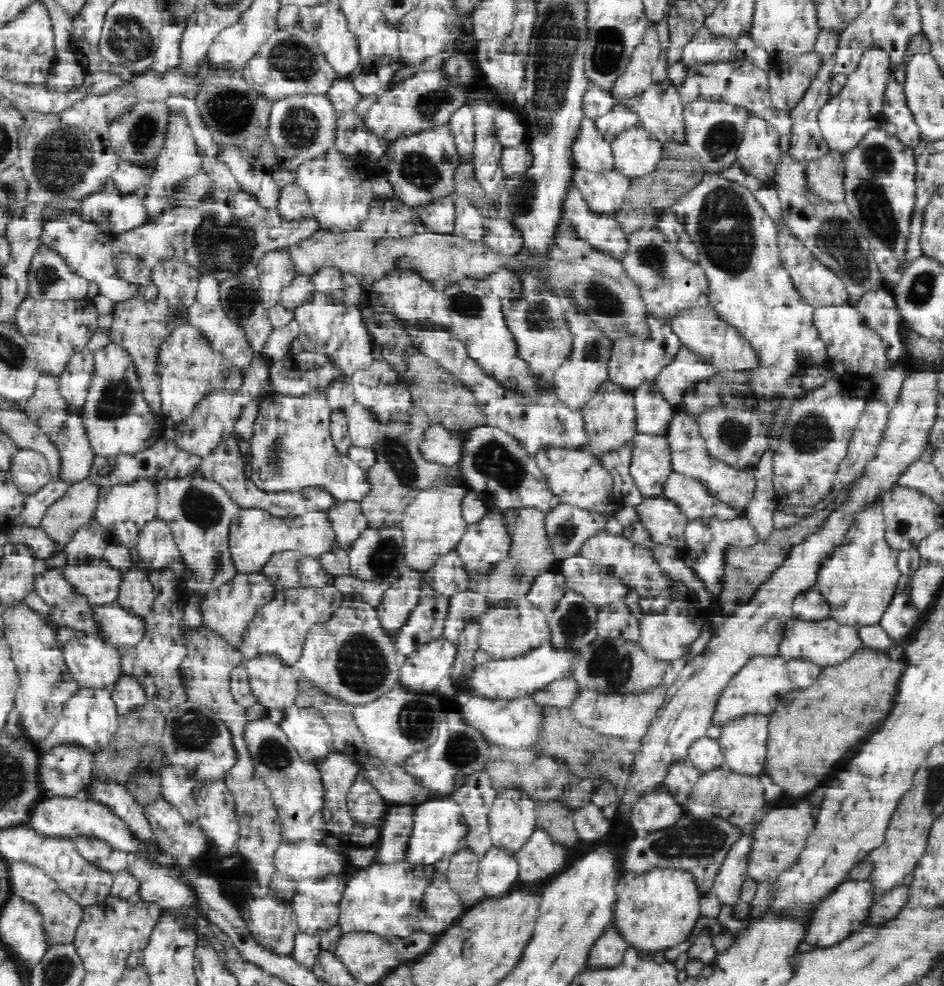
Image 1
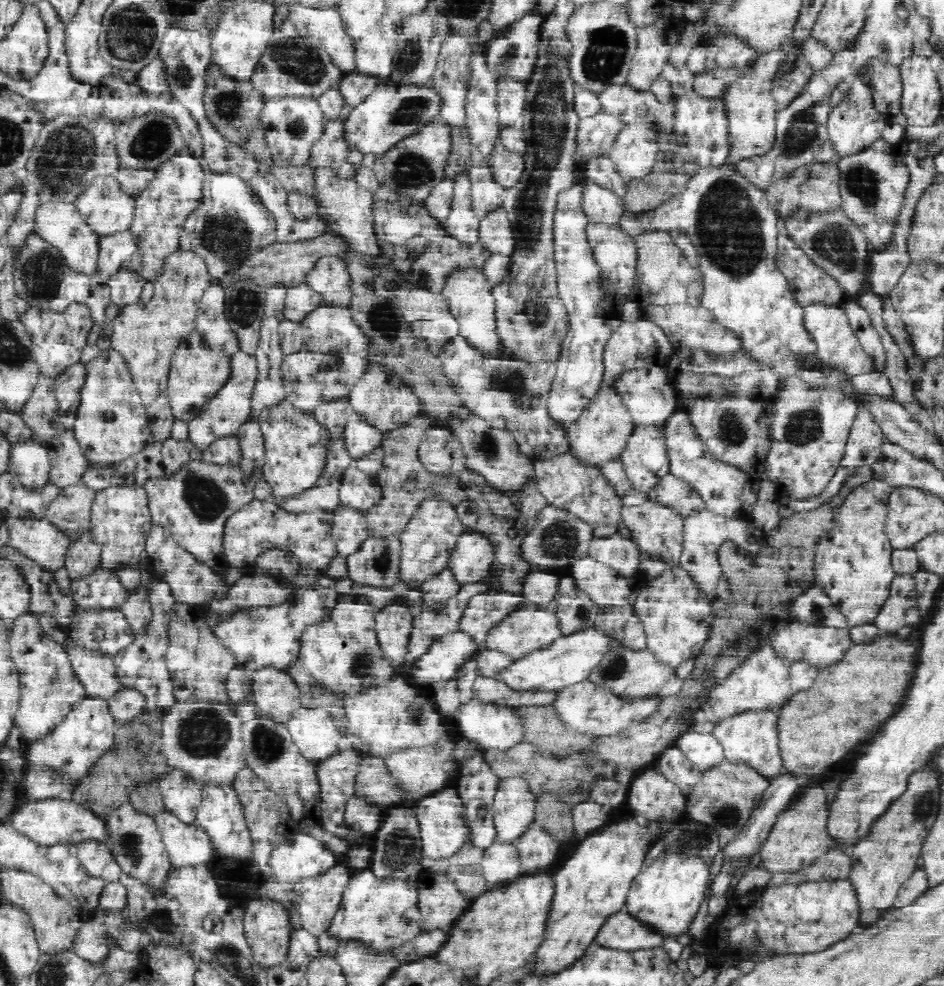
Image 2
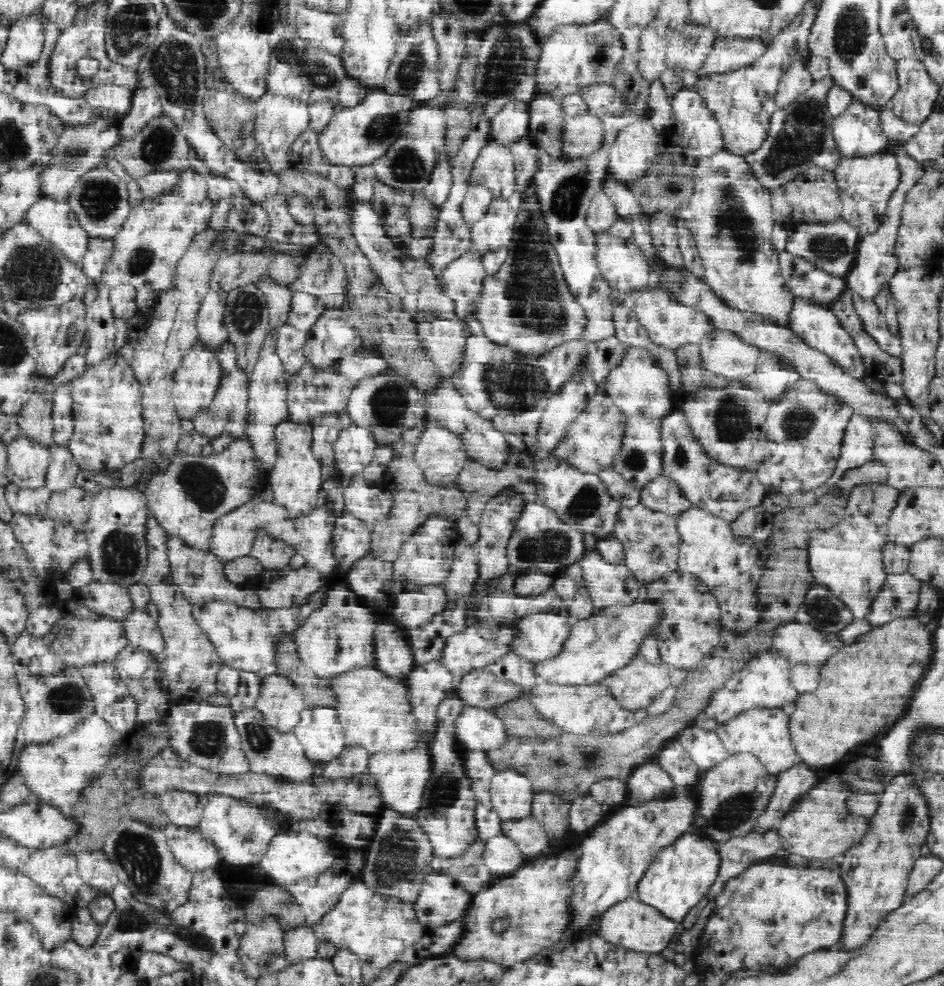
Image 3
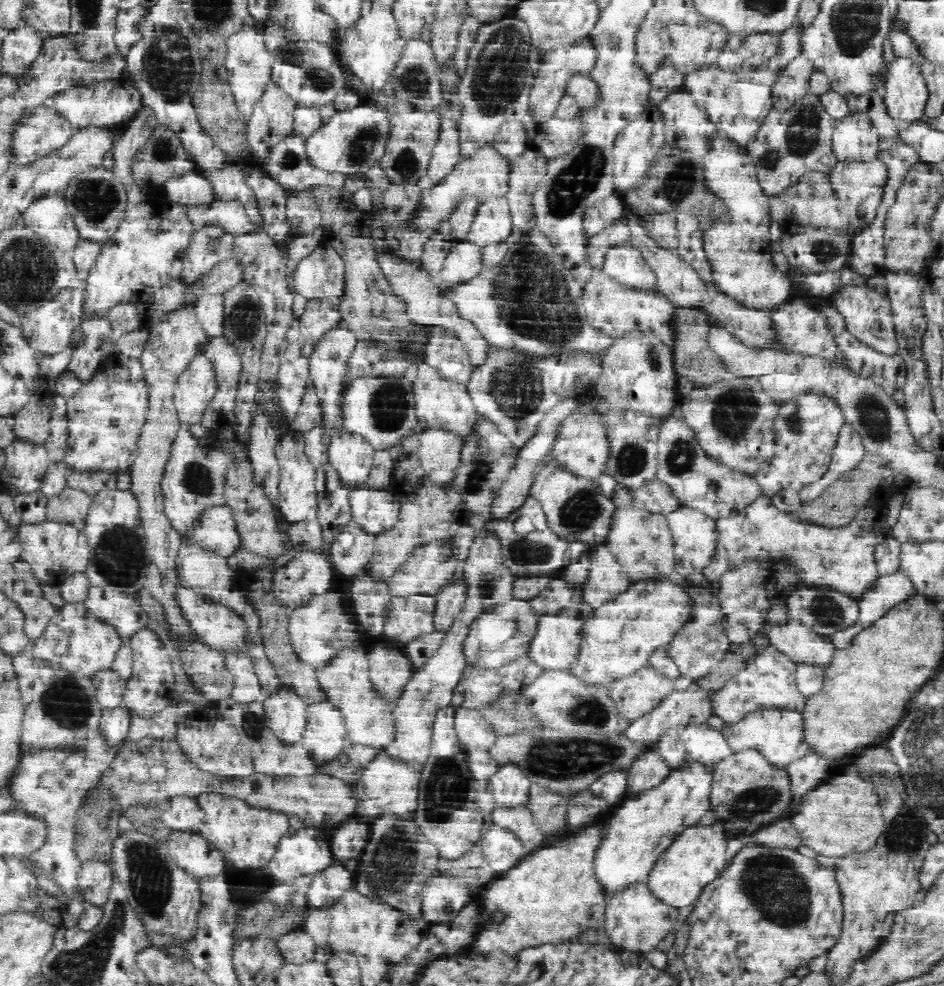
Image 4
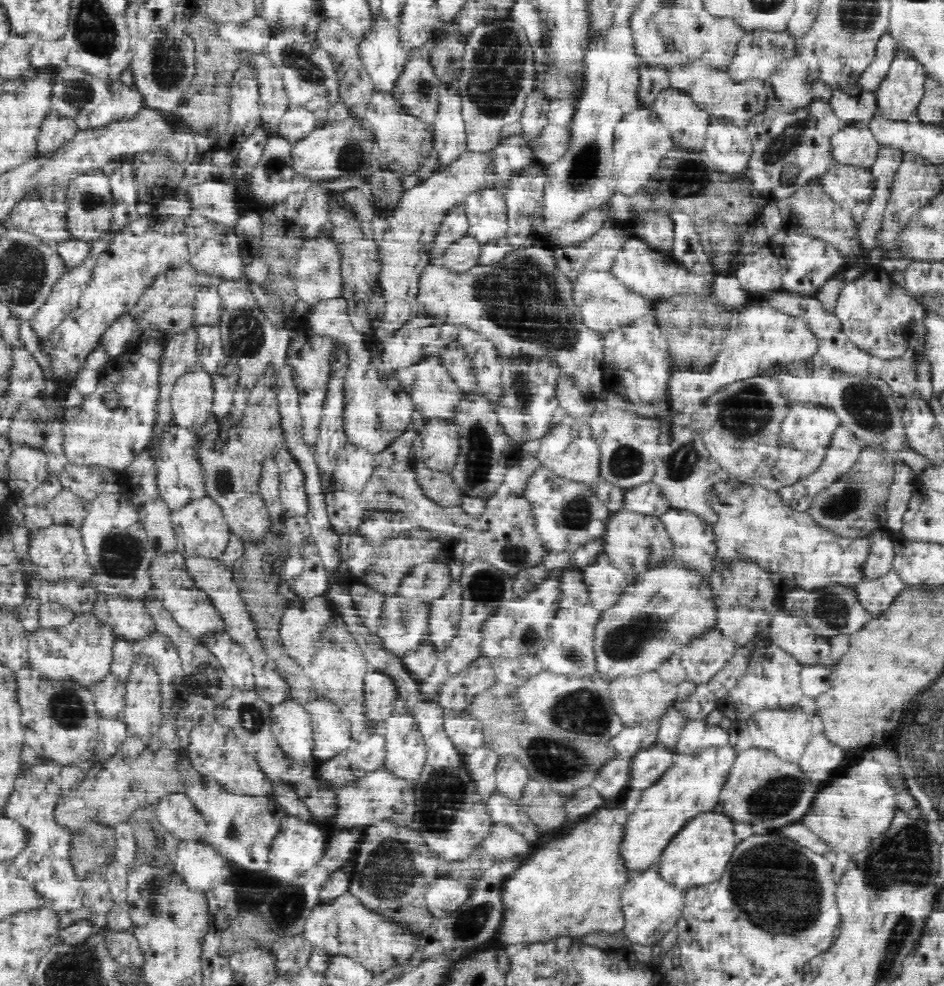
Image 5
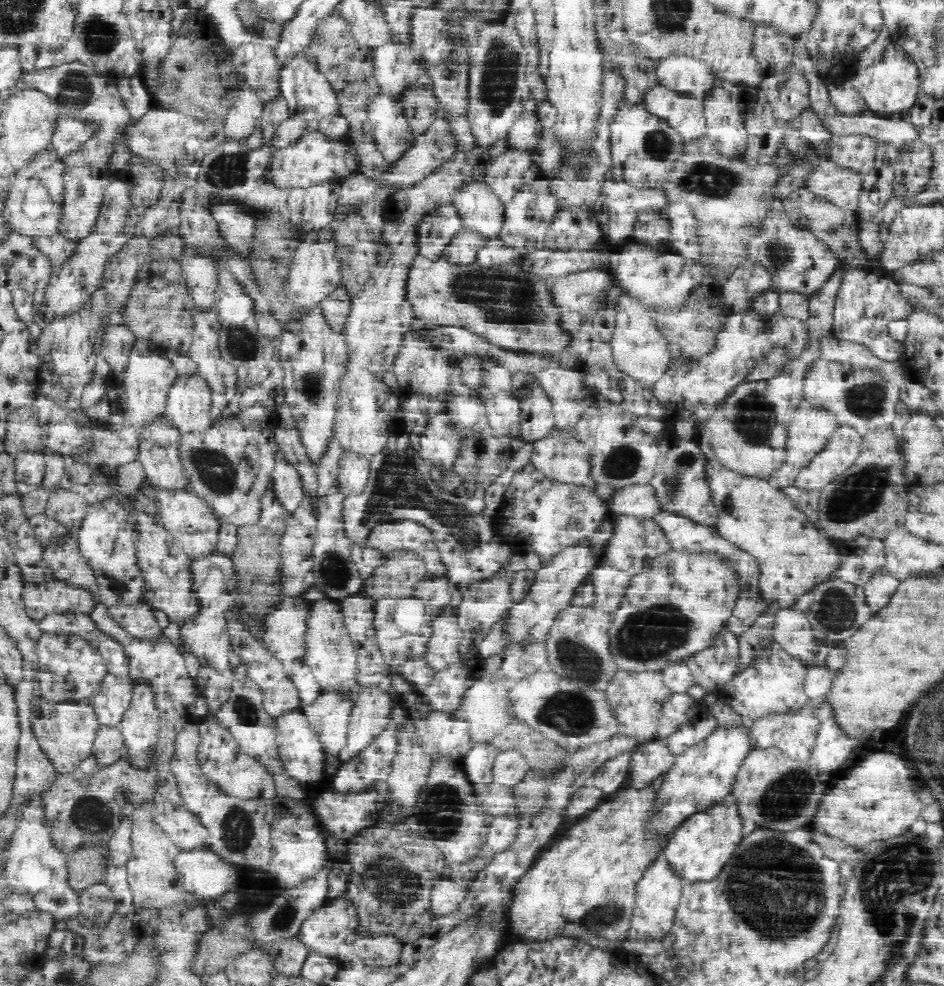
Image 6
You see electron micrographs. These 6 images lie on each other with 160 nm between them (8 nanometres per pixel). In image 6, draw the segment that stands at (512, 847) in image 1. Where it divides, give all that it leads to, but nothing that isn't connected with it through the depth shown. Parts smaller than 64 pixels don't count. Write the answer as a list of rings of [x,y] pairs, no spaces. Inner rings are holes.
[[[518,750],[498,752],[493,764],[493,781],[510,790],[521,783],[530,770],[530,764]]]

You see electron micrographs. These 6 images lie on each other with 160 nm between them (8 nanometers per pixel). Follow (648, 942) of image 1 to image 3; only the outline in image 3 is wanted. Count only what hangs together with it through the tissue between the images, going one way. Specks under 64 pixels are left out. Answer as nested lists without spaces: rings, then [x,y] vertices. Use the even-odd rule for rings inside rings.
[[[699,830],[684,833],[671,846],[660,850],[638,884],[638,898],[677,923],[682,922],[691,908],[700,904],[720,870],[721,858],[714,844],[708,844],[708,836]]]

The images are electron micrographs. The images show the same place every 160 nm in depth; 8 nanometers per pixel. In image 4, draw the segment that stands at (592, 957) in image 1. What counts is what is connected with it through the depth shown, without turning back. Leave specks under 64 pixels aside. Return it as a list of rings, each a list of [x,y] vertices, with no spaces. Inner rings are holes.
[[[647,881],[629,884],[608,895],[608,899],[607,921],[604,926],[611,940],[610,944],[630,952],[645,954],[654,949],[660,940],[668,936],[668,932],[684,914],[683,910],[656,897]]]

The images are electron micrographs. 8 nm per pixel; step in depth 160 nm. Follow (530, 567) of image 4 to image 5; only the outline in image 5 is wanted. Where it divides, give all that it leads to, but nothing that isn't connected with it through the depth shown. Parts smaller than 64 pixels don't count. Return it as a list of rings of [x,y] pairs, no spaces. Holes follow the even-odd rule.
[[[413,426],[409,428],[408,432],[404,432],[402,436],[395,438],[388,448],[375,455],[375,468],[371,479],[362,492],[354,494],[352,492],[336,490],[333,482],[328,484],[328,478],[322,474],[322,470],[318,466],[318,472],[320,472],[320,478],[322,478],[322,491],[326,500],[326,512],[328,512],[334,532],[338,535],[359,534],[360,524],[364,522],[364,518],[367,515],[372,515],[373,513],[390,513],[392,515],[402,515],[404,518],[406,516],[414,516],[418,526],[428,530],[429,534],[424,535],[437,540],[441,544],[441,548],[448,556],[448,560],[459,560],[463,567],[472,564],[474,560],[480,560],[492,565],[496,572],[502,572],[507,576],[514,576],[522,569],[538,566],[541,556],[548,552],[548,550],[543,548],[543,543],[537,536],[535,520],[532,516],[532,511],[529,510],[528,502],[521,498],[527,478],[541,466],[537,457],[523,457],[516,464],[509,465],[498,490],[492,495],[490,500],[486,501],[487,505],[484,514],[482,516],[470,516],[460,506],[443,506],[442,503],[434,502],[432,498],[428,498],[424,494],[418,475],[414,471],[415,461],[410,452],[412,450],[412,438],[414,438],[416,432],[412,430]]]

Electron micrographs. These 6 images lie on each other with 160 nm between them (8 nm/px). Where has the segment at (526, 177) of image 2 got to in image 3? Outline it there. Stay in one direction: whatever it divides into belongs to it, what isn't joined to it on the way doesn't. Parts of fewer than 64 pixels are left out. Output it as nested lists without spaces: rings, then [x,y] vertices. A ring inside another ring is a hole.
[[[536,94],[528,105],[528,111],[528,138],[537,149],[545,152],[546,159],[563,160],[560,137],[565,115],[561,112],[560,101]],[[532,187],[526,196],[524,202],[519,202],[515,206],[517,210],[516,234],[514,234],[514,244],[508,260],[502,264],[502,268],[487,276],[482,281],[480,294],[476,297],[473,306],[476,312],[473,314],[475,320],[482,324],[484,336],[490,339],[490,342],[502,346],[512,347],[517,353],[525,355],[543,355],[563,343],[582,340],[584,338],[584,330],[588,326],[588,317],[586,309],[580,306],[580,314],[584,314],[584,326],[580,326],[580,330],[572,330],[572,326],[576,326],[576,322],[568,322],[568,326],[564,326],[564,330],[560,330],[560,326],[564,324],[564,318],[572,318],[572,314],[568,314],[568,310],[576,310],[576,302],[572,302],[572,295],[564,277],[557,253],[548,240],[548,232],[545,223],[542,222],[542,213],[536,206],[536,199],[533,197]]]

